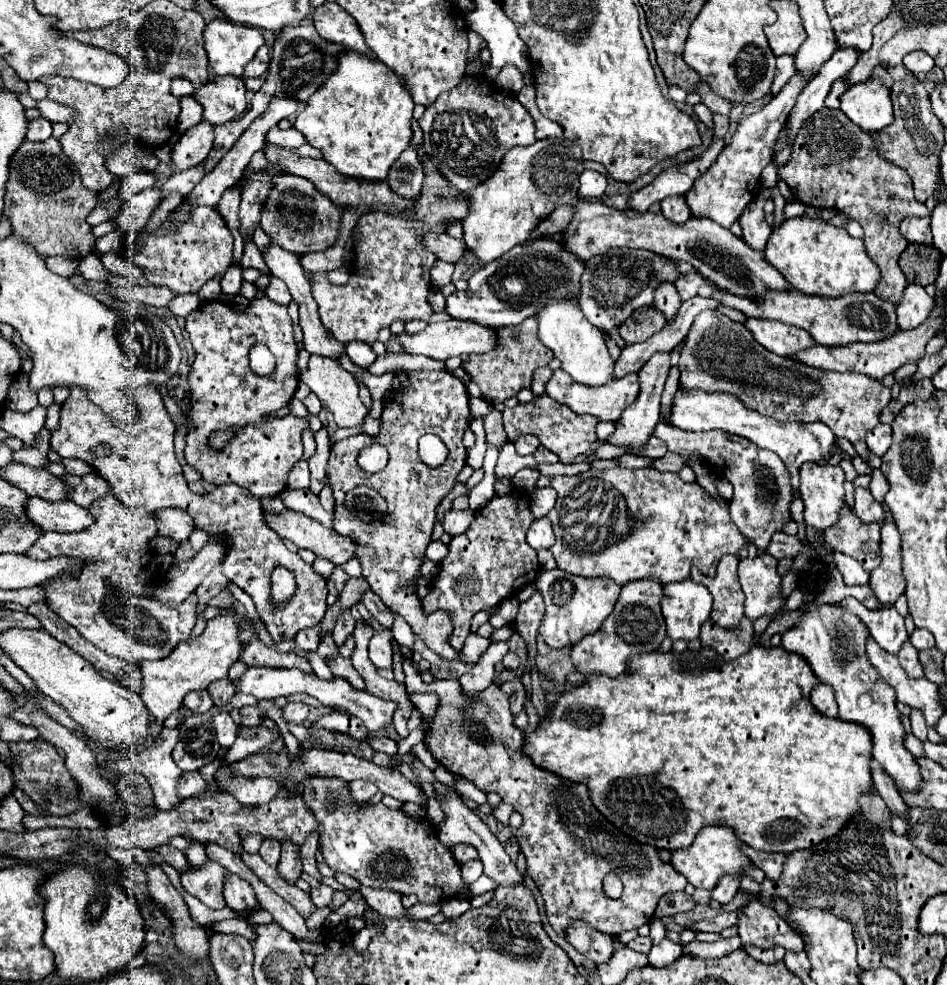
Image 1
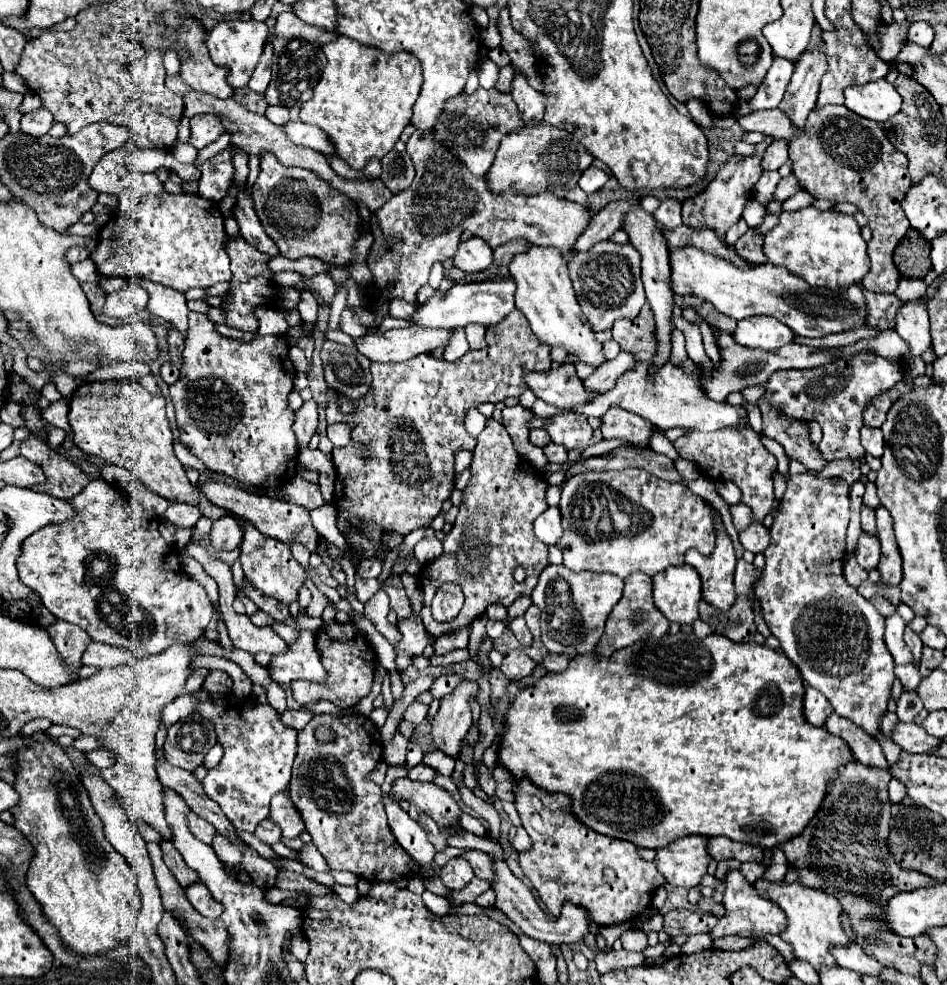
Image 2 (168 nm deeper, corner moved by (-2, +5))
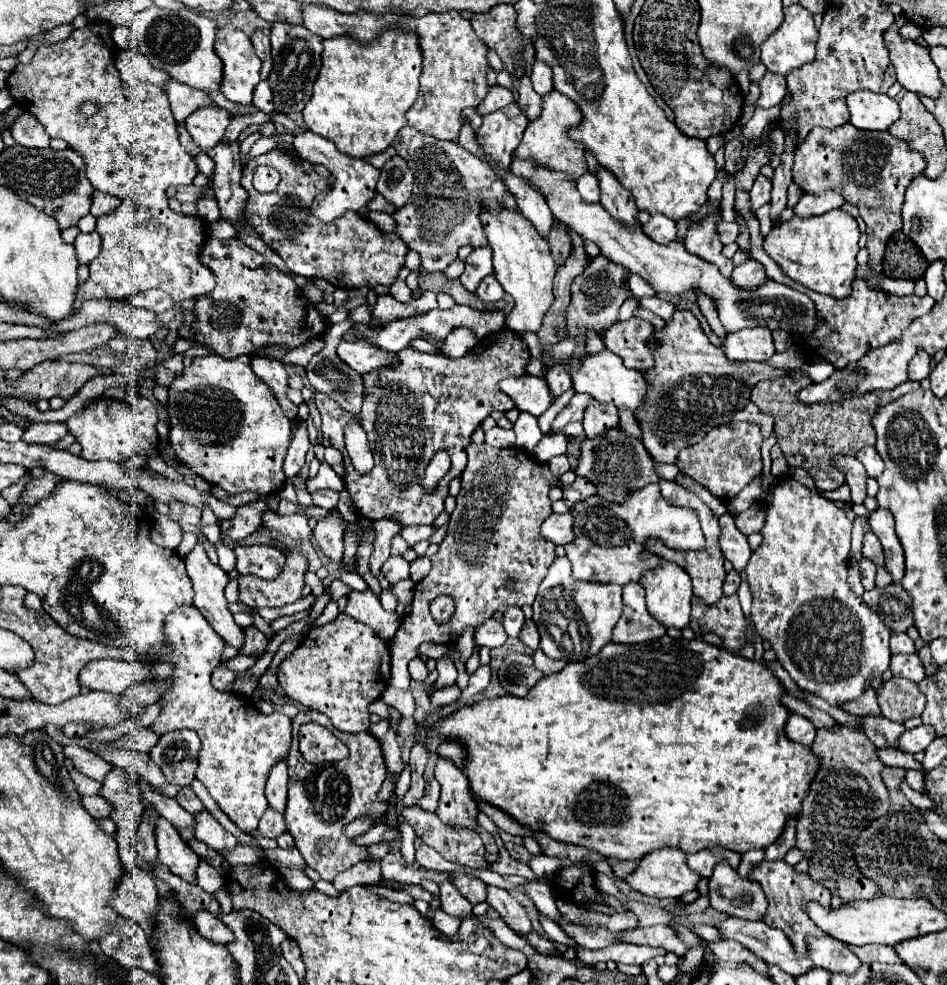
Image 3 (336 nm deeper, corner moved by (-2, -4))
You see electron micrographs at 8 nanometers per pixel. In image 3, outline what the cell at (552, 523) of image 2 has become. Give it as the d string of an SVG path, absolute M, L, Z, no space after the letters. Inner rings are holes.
M550 514L542 524L542 536L554 544L568 544L574 540L574 516L566 514Z

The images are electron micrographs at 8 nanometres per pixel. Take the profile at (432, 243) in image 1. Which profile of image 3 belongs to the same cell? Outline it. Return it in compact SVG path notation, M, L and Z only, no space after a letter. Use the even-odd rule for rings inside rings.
M480 246L474 248L472 254L466 258L466 268L464 274L460 276L460 282L466 290L474 292L480 284L482 278L492 274L492 250L490 246Z

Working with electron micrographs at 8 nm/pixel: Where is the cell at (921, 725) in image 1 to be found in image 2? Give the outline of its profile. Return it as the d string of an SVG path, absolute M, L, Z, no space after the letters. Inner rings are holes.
M904 691L902 697L896 701L896 705L898 705L896 715L902 723L914 723L916 715L922 711L922 701L914 691Z

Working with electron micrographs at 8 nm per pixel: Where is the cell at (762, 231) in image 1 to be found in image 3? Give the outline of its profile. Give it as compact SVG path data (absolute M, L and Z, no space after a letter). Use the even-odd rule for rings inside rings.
M746 260L744 264L736 266L732 272L732 284L736 288L742 290L752 290L758 288L766 282L766 274L764 274L764 266L756 260Z

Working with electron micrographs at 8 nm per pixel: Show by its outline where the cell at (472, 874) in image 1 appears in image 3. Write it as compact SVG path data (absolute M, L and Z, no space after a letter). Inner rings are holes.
M444 882L440 886L440 900L442 900L442 910L450 916L458 916L458 918L468 918L472 916L472 904L468 904L468 900L464 900L464 896L460 896L456 892L456 886L452 886L450 882Z

